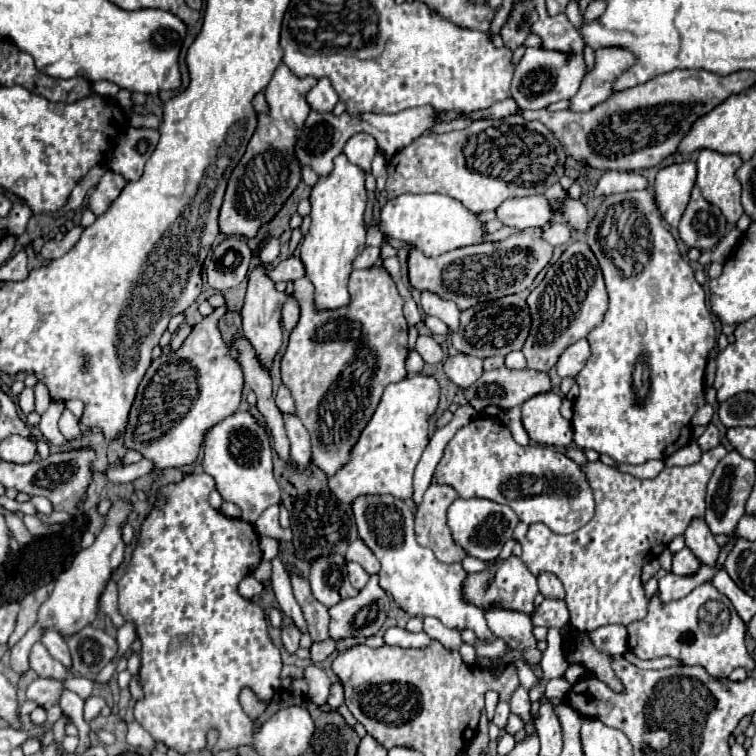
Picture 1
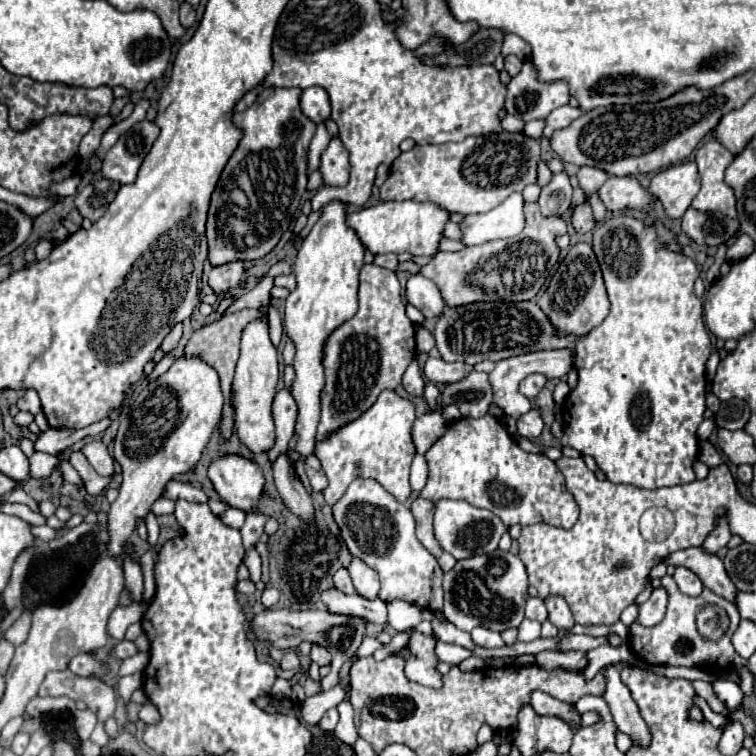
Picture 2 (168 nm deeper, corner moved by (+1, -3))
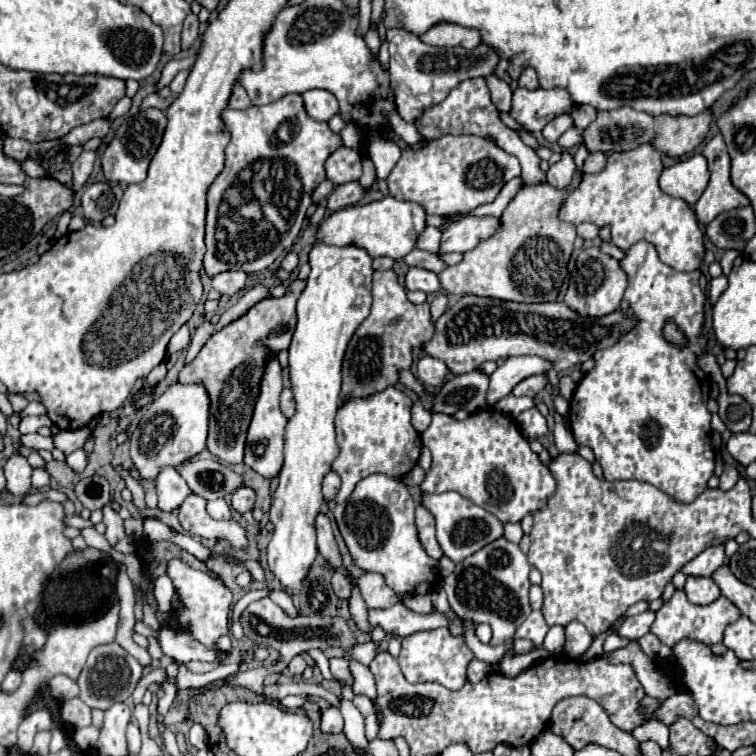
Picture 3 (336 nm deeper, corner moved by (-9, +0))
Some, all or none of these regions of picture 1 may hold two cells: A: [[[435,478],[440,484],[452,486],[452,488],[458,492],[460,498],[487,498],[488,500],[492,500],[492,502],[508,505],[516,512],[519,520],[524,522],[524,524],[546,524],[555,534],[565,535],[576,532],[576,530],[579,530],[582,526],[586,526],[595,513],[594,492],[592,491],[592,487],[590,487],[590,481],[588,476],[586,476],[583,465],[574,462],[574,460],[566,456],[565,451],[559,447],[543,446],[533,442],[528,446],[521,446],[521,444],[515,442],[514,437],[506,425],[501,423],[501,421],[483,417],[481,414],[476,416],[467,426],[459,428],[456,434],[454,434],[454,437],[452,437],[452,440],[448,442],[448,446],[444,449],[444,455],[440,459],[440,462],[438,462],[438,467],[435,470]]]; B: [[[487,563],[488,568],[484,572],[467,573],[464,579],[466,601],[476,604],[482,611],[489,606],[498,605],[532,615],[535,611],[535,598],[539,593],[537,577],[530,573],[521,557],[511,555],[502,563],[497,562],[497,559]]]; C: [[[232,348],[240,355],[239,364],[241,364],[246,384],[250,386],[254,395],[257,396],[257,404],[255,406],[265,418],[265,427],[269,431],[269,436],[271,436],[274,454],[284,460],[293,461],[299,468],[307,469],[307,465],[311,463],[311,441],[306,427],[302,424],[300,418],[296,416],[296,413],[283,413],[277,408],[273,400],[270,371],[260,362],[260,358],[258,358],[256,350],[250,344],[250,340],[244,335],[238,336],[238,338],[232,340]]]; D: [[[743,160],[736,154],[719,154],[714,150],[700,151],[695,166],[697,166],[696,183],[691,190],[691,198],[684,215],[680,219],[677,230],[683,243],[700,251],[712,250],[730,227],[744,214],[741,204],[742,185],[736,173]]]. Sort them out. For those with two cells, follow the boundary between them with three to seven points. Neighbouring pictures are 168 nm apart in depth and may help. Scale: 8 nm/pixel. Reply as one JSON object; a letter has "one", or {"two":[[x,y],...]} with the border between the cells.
{"A":"one","B":"one","C":{"two":[[283,413],[281,415],[288,441],[288,457],[291,460]]},"D":{"two":[[695,185],[698,186],[701,194],[718,208],[728,226]]}}

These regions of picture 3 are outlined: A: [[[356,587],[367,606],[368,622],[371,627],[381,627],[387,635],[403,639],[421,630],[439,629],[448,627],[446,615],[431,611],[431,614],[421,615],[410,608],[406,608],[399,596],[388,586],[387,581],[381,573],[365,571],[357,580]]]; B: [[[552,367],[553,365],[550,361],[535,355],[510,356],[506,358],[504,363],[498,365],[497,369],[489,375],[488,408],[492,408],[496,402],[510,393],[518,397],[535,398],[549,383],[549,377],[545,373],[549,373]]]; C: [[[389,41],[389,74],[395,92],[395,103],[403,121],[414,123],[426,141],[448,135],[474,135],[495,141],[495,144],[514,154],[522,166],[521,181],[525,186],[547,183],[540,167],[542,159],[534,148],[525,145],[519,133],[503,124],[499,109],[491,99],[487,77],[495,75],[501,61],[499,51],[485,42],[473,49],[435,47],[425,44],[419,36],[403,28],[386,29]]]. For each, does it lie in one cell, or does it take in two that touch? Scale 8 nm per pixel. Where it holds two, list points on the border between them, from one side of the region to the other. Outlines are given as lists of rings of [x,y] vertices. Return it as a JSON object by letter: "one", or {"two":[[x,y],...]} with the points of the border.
{"A":{"two":[[400,601],[386,608],[368,609]]},"B":{"two":[[544,373],[525,377],[512,392]]},"C":{"two":[[486,78],[478,76],[463,79],[441,101],[426,107],[414,120],[414,123]]}}

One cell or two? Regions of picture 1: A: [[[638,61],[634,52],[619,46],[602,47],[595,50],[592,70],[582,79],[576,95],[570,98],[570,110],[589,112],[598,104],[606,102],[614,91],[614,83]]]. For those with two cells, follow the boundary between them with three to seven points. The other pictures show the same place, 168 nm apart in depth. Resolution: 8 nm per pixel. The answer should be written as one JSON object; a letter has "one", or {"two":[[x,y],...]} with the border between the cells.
{"A":"one"}

